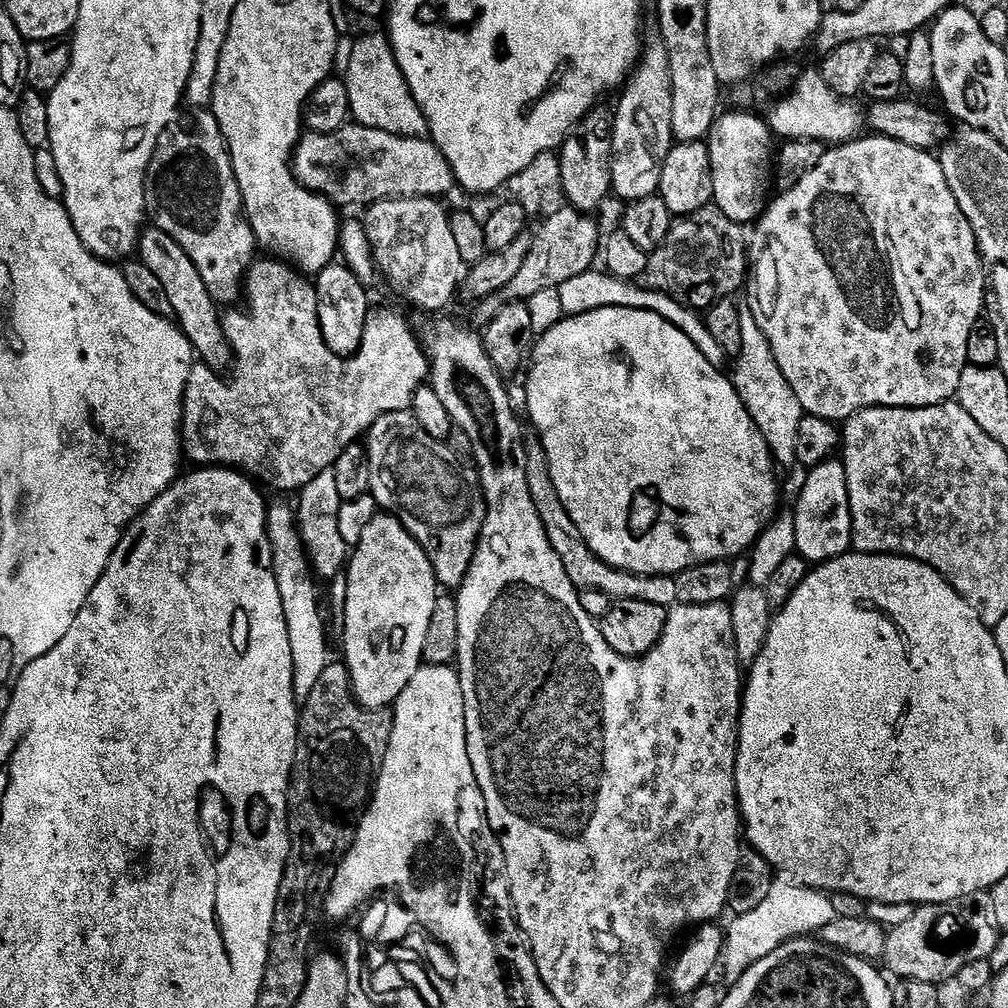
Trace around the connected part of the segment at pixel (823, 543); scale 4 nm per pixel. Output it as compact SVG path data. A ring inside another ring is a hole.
M826 459L821 464L815 464L807 475L794 506L793 518L797 534L796 552L802 559L807 560L809 565L815 566L846 555L852 548L850 490L846 486L843 459Z

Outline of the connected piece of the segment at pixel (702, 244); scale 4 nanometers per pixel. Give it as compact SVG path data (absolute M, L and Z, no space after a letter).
M709 206L689 216L681 216L668 231L668 237L652 251L648 257L648 265L642 277L643 287L652 292L663 292L669 301L681 304L684 308L700 308L707 310L719 300L735 297L736 291L743 289L746 277L750 272L750 244L746 239L745 229L734 223L722 210Z

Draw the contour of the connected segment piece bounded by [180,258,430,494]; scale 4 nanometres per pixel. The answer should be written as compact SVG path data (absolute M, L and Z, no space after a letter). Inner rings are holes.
M263 258L257 259L255 263L253 263L252 267L248 269L248 275L244 278L244 287L242 289L243 295L248 296L248 304L252 307L252 312L232 312L236 310L228 310L223 313L222 323L224 326L224 333L226 334L226 338L228 339L229 344L232 345L232 355L234 357L234 369L236 368L236 373L232 376L232 381L227 384L226 381L223 380L221 373L217 371L215 368L211 368L206 363L196 362L193 363L192 369L190 370L190 378L188 379L188 385L186 386L186 390L184 391L184 420L180 424L180 439L182 441L182 452L185 457L188 456L193 460L193 465L196 466L227 466L229 468L234 468L237 470L243 470L245 473L248 473L250 476L254 477L257 481L263 482L265 480L266 483L269 484L272 488L277 488L280 492L292 492L292 494L299 493L300 489L305 488L310 482L314 482L314 478L318 478L318 474L322 474L326 471L327 468L335 468L336 463L338 462L338 458L341 454L343 454L350 445L357 443L367 433L368 429L371 428L372 424L378 418L385 416L386 414L390 414L391 412L407 412L411 409L412 399L414 398L414 394L422 387L422 385L429 379L430 376L430 361L422 347L421 341L418 339L417 333L416 336L412 333L412 328L407 324L406 321L403 320L402 317L399 316L396 312L391 312L388 308L376 308L373 307L371 311L369 311L368 317L366 318L366 330L364 331L364 337L362 338L362 346L356 351L356 355L354 356L339 356L338 354L334 354L330 350L330 346L326 346L326 342L322 338L322 330L320 329L320 323L318 322L318 298L316 297L316 286L315 283L307 275L301 274L296 271L295 268L290 264L284 263L282 260L277 260L275 258L267 258L268 260L263 260Z

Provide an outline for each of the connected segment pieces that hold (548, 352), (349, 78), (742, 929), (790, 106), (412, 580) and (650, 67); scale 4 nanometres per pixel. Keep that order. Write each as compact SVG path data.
M613 306L577 316L564 316L553 328L545 332L543 329L530 353L532 369L528 372L528 416L536 427L533 428L535 435L540 437L546 450L554 490L558 490L558 498L562 498L566 514L570 514L574 526L578 526L592 553L618 570L643 576L674 578L682 570L702 562L731 561L745 555L764 532L764 528L772 522L781 505L780 484L776 481L778 465L773 460L770 446L755 425L754 418L743 405L735 383L729 377L727 380L704 357L703 350L666 317L659 312L626 310Z
M383 31L368 32L361 40L355 41L350 66L342 73L342 79L349 91L349 110L355 123L374 130L386 130L386 134L429 135L426 114L422 114L414 94L410 94L410 86L398 66L392 41Z
M782 878L773 881L769 897L757 909L733 917L732 924L727 925L722 953L722 972L724 968L727 983L739 981L745 970L764 958L771 949L780 948L788 940L813 935L834 920L834 906L827 893Z
M819 71L808 72L805 76L803 73L791 89L790 95L784 99L779 101L781 104L773 110L772 116L767 117L768 127L772 129L777 137L784 140L822 140L825 145L839 146L847 141L857 139L865 131L866 116L862 108L860 112L856 102L839 96L837 92L830 90L830 86L824 81L824 77Z
M378 514L362 534L362 542L354 545L354 551L346 565L348 585L344 619L343 663L348 666L348 679L352 681L352 694L369 710L388 710L395 705L402 690L413 687L416 672L424 664L422 645L426 642L426 629L430 627L430 614L434 614L434 602L438 595L436 575L430 558L422 546L391 514Z
M659 34L645 39L639 61L628 77L627 84L619 93L620 105L614 108L614 123L610 133L612 141L612 192L620 195L624 202L641 200L657 195L660 190L662 166L666 162L666 154L672 148L672 115L674 114L674 94L670 78L670 54Z

